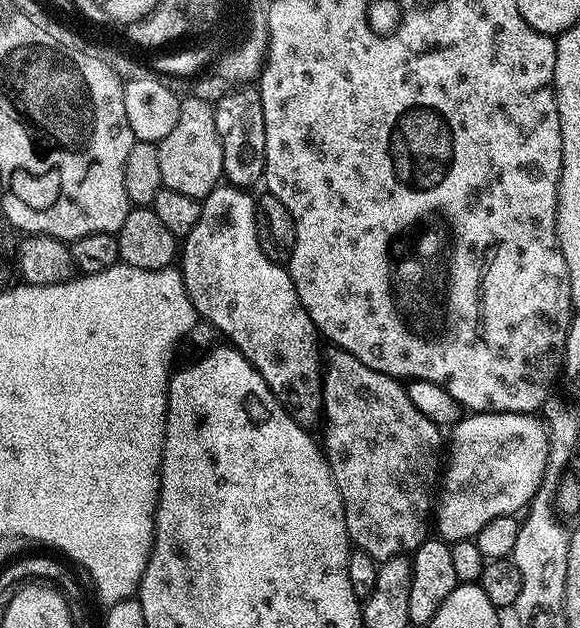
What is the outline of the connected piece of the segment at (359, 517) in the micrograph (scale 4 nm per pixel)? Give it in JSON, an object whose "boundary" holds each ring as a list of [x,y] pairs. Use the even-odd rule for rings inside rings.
{"boundary":[[[340,349],[330,350],[327,362],[323,367],[323,428],[325,427],[325,443],[323,439],[323,450],[325,458],[331,465],[331,473],[335,477],[335,485],[339,485],[339,493],[343,497],[343,509],[345,510],[345,520],[347,521],[347,533],[349,542],[354,548],[363,553],[367,553],[371,558],[384,561],[396,555],[409,555],[416,551],[417,546],[424,539],[431,535],[431,512],[435,507],[435,488],[439,483],[439,460],[443,455],[443,431],[442,428],[435,426],[415,405],[411,405],[411,397],[408,390],[403,386],[402,380],[392,379],[390,375],[379,373],[363,361],[359,361],[351,353]]]}

